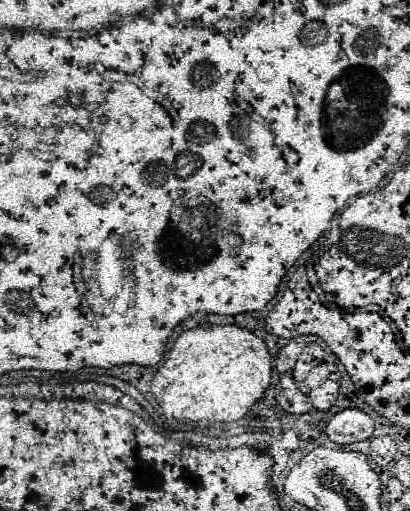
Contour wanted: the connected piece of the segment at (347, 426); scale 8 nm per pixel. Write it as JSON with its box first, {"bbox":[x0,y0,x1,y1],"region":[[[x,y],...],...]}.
{"bbox":[325,408,373,446],"region":[[[347,408],[337,412],[325,428],[327,438],[339,446],[367,440],[371,432],[373,432],[373,420],[363,410],[357,408]]]}

